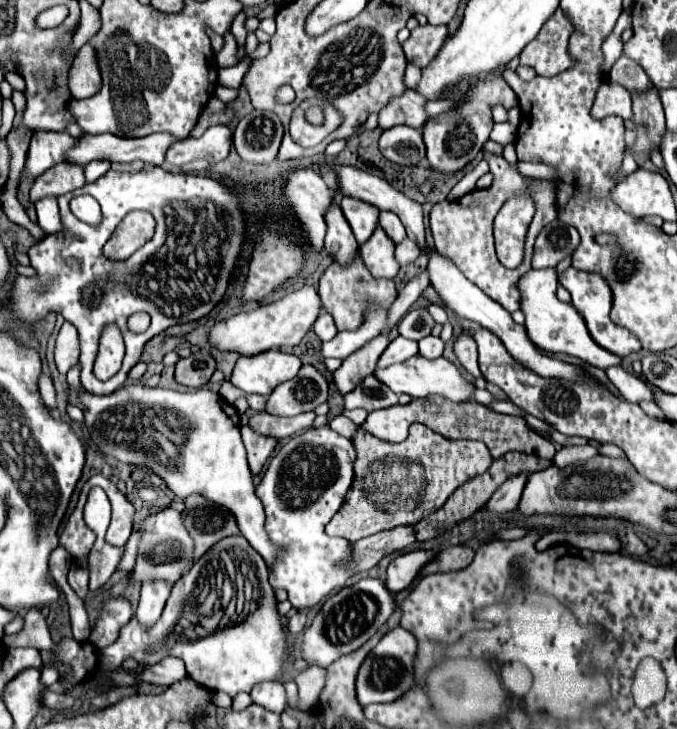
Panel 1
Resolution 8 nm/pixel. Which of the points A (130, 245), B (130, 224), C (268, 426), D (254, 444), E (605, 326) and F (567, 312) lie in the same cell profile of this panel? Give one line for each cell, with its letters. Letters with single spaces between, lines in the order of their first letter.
A B
C
D
E
F

